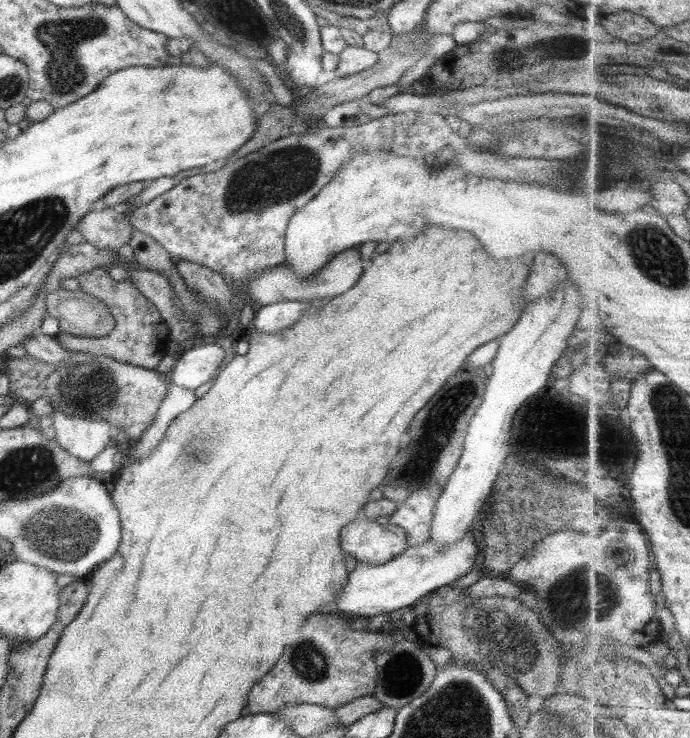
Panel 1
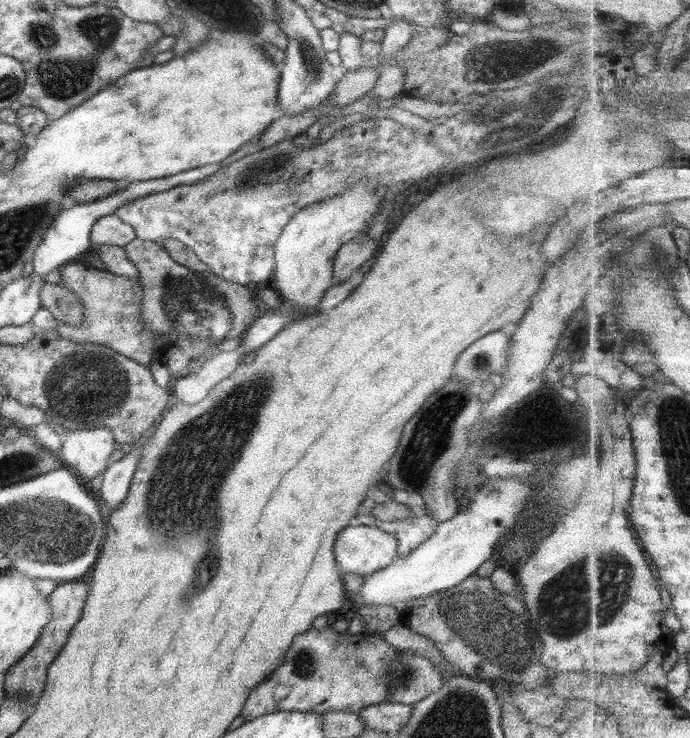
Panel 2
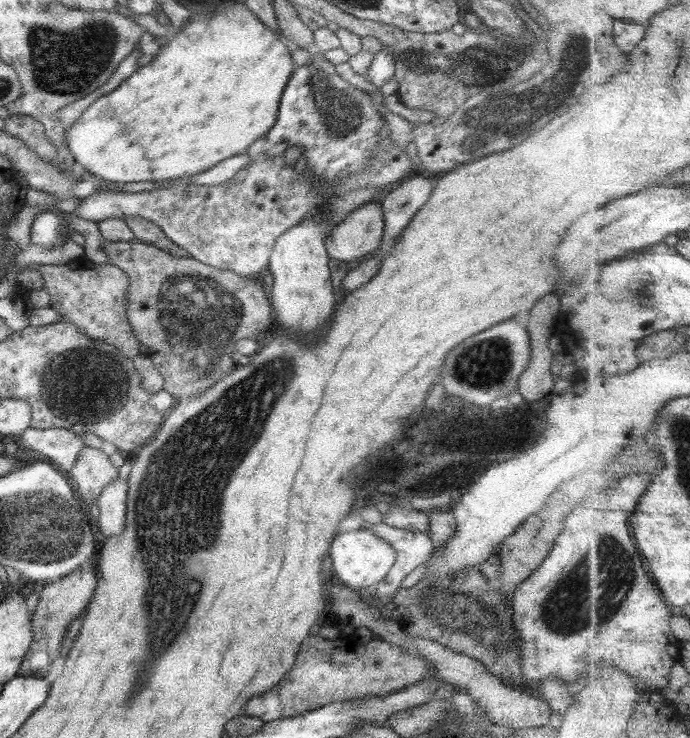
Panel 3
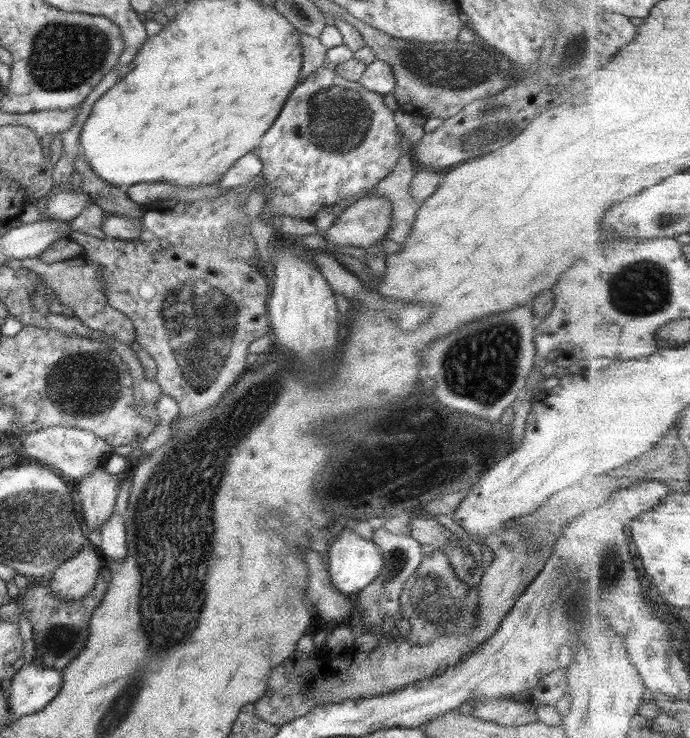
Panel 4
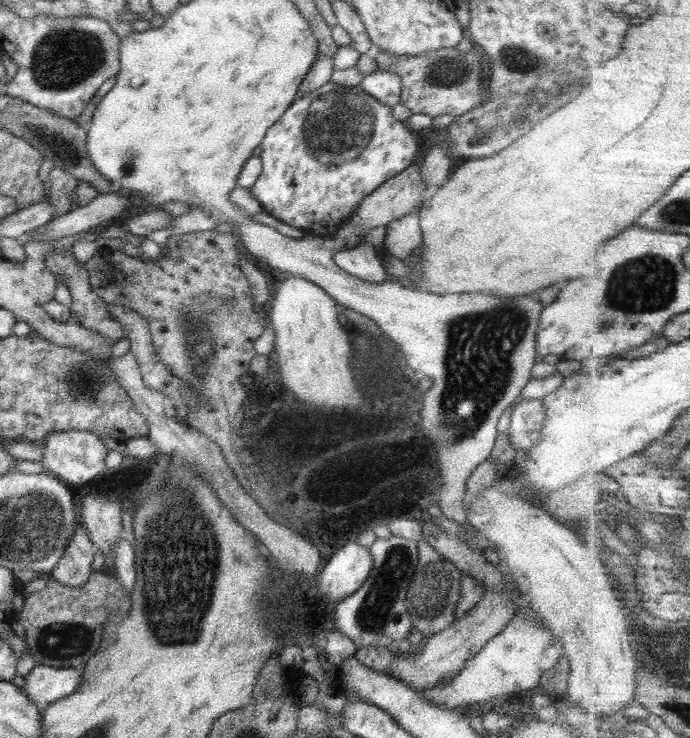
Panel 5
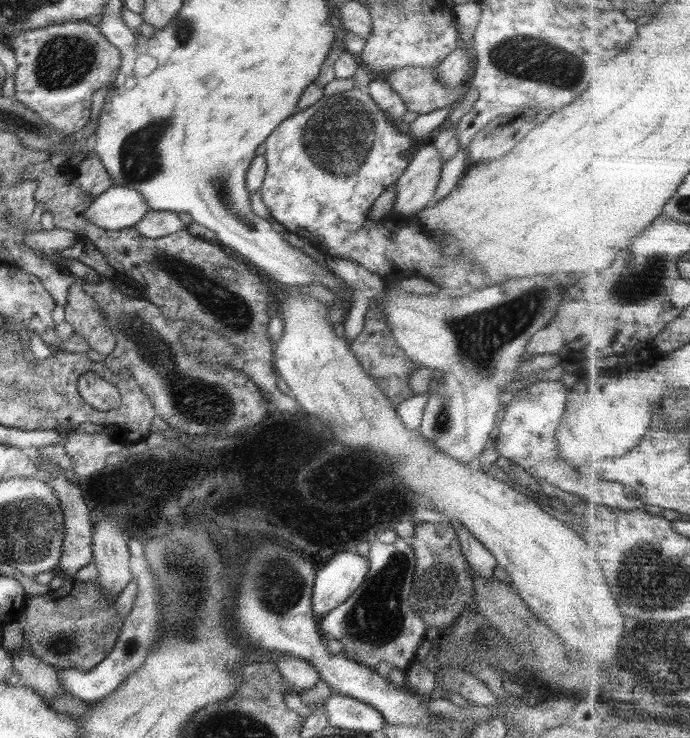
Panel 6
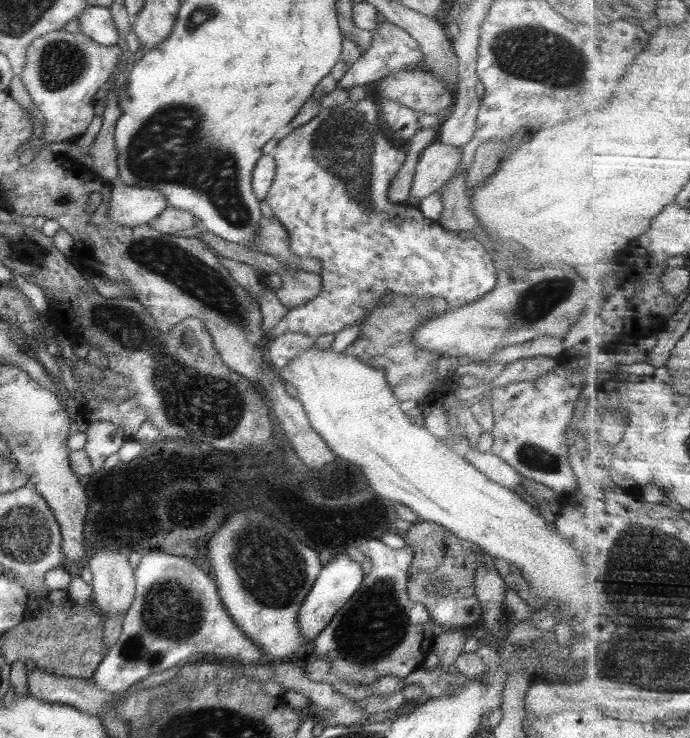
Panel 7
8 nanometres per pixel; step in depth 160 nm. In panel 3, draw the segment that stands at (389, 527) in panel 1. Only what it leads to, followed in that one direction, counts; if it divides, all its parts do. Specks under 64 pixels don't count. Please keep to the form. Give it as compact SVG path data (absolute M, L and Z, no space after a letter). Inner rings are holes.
M363 528L335 532L333 535L327 552L331 560L329 574L334 581L348 589L358 591L360 588L372 589L384 580L394 561L394 550L387 541L377 538L371 529Z

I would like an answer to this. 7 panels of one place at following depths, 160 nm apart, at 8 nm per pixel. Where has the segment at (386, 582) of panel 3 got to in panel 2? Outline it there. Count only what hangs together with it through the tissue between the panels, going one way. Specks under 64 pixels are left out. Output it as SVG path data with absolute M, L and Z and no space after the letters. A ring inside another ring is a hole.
M424 508L403 520L383 522L375 519L372 526L394 535L397 542L396 556L407 556L414 548L425 542L430 534L433 534L436 524L437 522L428 514L428 510Z

